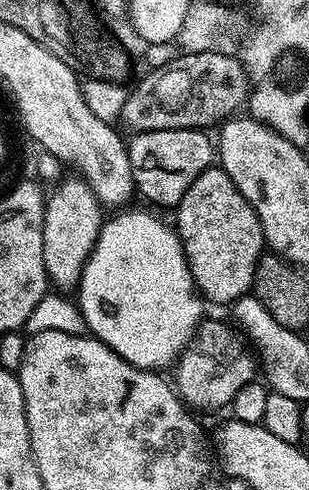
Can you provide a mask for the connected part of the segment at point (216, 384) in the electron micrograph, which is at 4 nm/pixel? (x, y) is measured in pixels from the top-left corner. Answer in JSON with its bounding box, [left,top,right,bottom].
[174,321,258,411]

